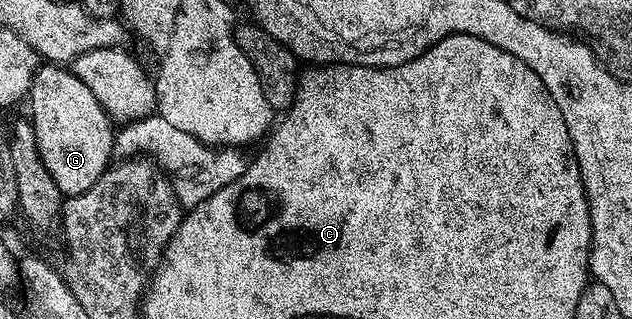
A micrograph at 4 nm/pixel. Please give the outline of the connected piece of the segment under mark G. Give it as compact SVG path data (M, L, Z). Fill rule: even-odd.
M43 65L35 72L29 100L31 99L31 112L29 118L35 127L35 136L41 157L45 161L45 169L57 181L57 189L65 197L85 193L96 181L107 172L107 168L113 163L113 145L115 144L116 128L113 121L101 109L101 101L93 97L93 89L85 85L75 76L75 72L63 65Z

